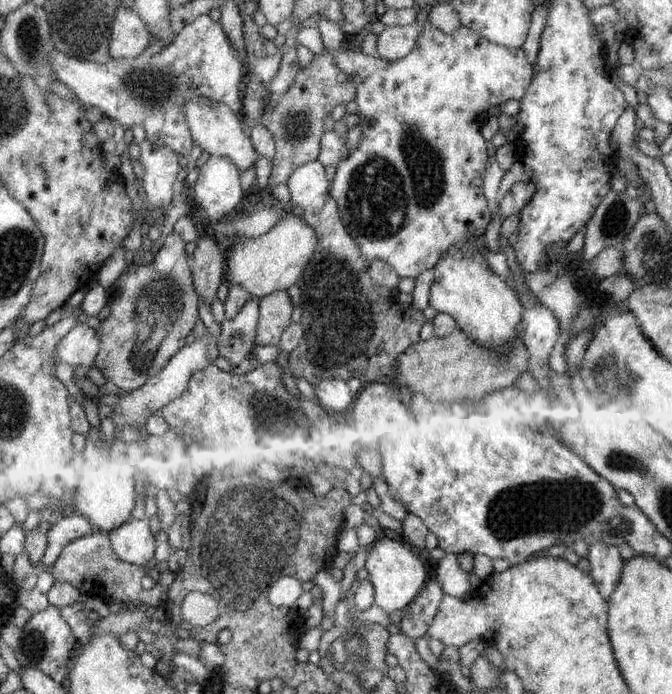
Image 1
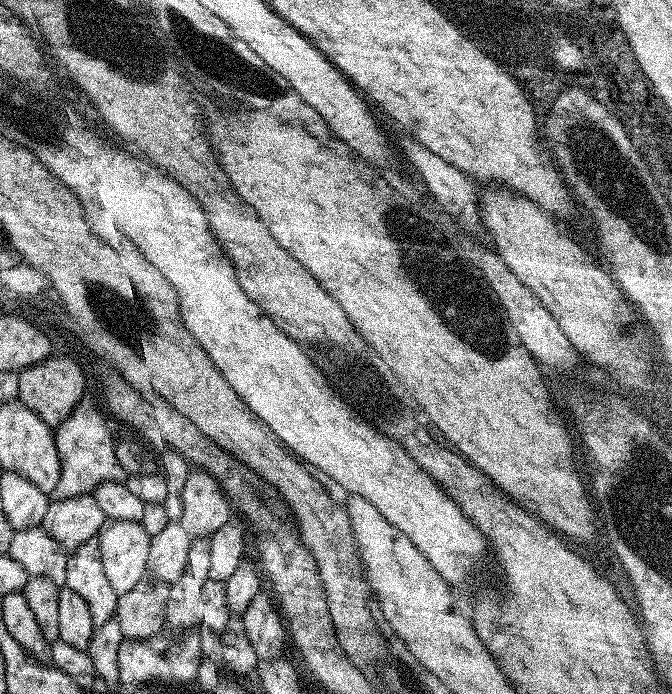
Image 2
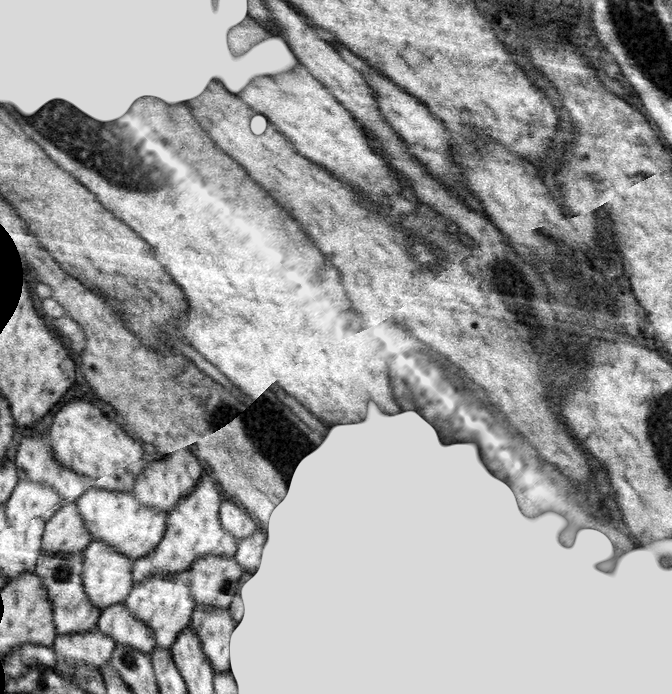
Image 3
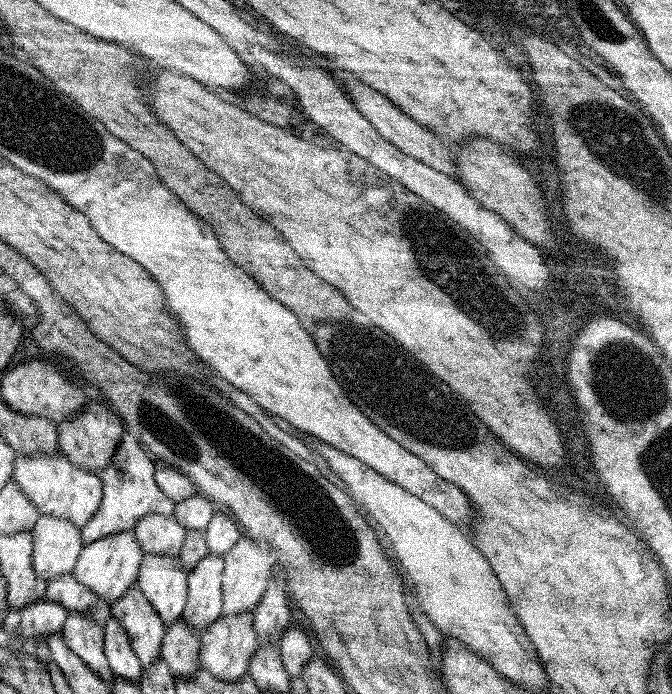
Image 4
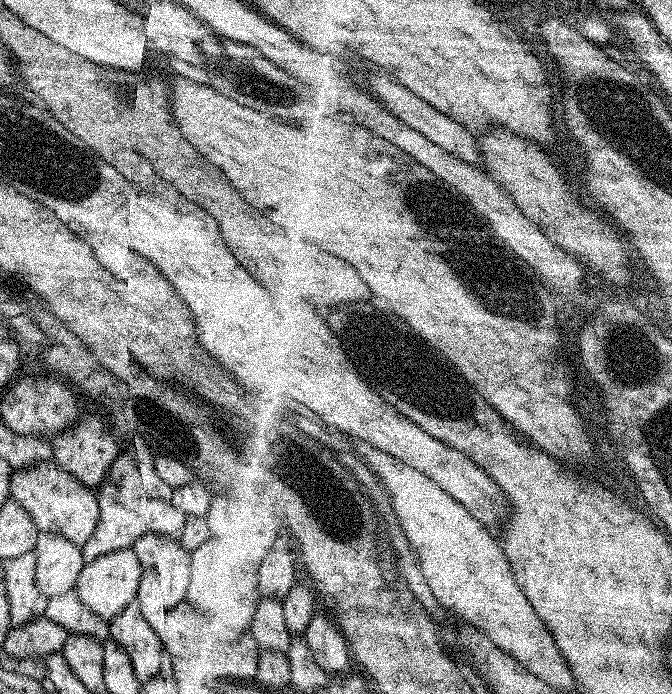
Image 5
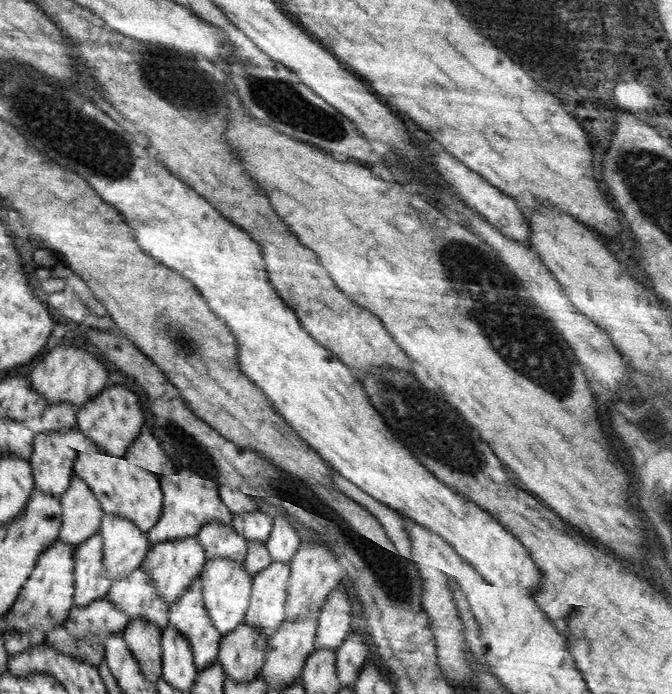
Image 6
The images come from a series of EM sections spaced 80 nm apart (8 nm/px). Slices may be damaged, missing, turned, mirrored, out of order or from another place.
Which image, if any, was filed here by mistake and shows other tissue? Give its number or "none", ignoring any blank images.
1

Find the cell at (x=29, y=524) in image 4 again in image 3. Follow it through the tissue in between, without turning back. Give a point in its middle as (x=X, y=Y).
(x=65, y=533)

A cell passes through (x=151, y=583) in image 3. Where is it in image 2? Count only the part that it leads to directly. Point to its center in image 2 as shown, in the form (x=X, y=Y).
(x=72, y=521)

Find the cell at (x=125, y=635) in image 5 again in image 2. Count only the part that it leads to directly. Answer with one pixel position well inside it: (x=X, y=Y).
(x=85, y=570)

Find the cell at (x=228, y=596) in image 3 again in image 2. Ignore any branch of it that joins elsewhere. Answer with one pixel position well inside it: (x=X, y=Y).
(x=116, y=499)

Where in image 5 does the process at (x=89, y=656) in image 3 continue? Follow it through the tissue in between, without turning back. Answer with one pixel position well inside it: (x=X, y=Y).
(x=39, y=638)

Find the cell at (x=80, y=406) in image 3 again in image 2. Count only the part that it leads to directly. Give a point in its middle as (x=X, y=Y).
(x=11, y=343)

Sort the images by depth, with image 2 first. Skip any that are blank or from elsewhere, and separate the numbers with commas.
2, 6, 5, 4, 3

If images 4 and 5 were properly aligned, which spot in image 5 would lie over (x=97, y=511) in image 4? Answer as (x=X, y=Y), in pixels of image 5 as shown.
(x=94, y=540)

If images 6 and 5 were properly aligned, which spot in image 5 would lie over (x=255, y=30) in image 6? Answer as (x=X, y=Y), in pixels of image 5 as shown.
(x=210, y=6)

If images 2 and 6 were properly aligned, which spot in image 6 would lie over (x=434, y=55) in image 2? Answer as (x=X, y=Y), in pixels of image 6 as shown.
(x=497, y=96)

